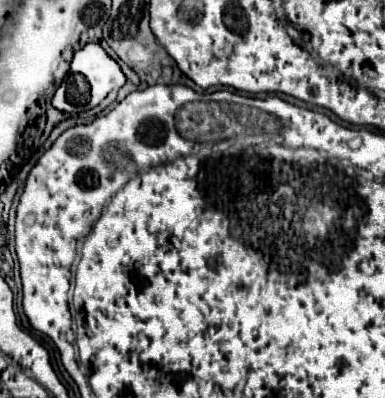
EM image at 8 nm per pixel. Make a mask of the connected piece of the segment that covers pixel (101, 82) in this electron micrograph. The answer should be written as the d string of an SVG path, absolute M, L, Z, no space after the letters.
M90 43L74 53L74 59L70 63L70 73L66 75L62 85L56 89L52 97L52 105L60 113L78 115L82 111L94 109L110 91L118 91L124 83L126 83L126 77L120 71L118 63L112 61L98 43Z

